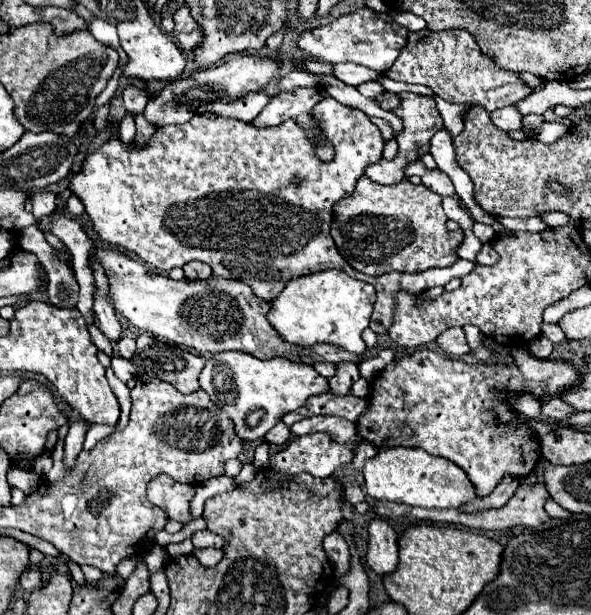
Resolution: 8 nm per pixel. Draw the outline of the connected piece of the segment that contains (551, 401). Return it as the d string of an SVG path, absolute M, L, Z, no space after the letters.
M544 396L542 398L542 416L544 418L566 418L572 414L572 408L562 400L562 398L554 398L554 396Z

